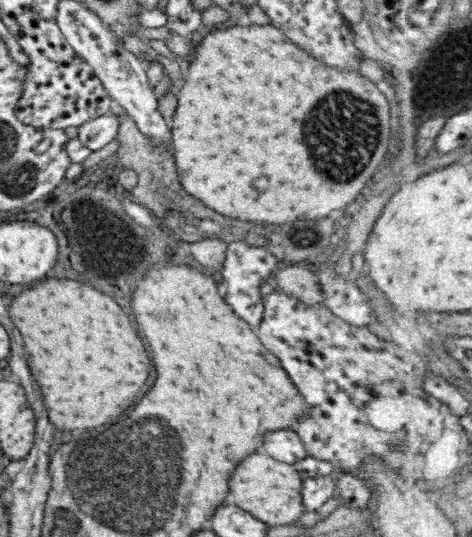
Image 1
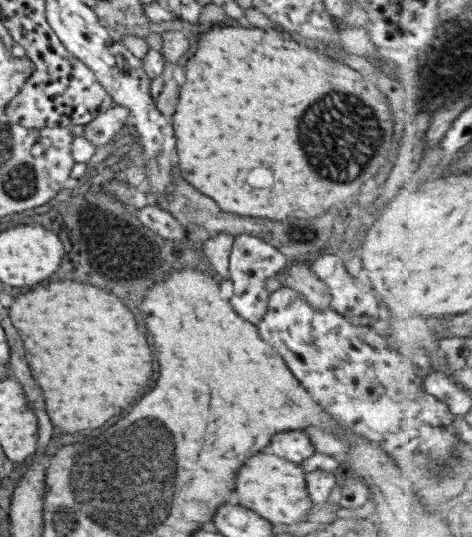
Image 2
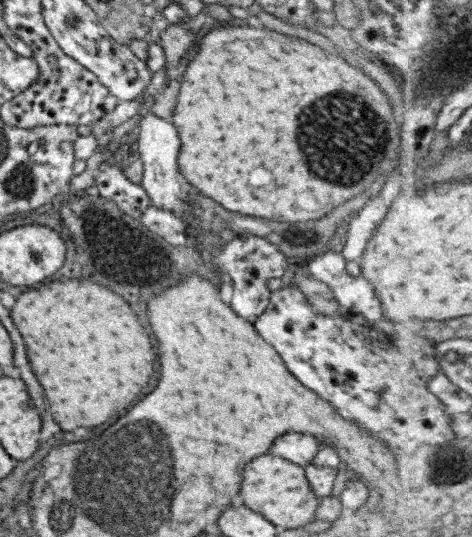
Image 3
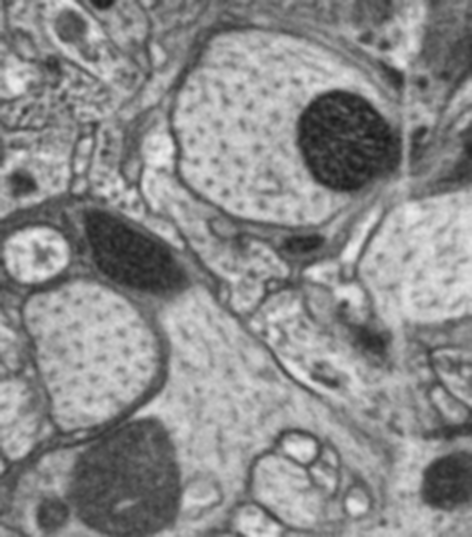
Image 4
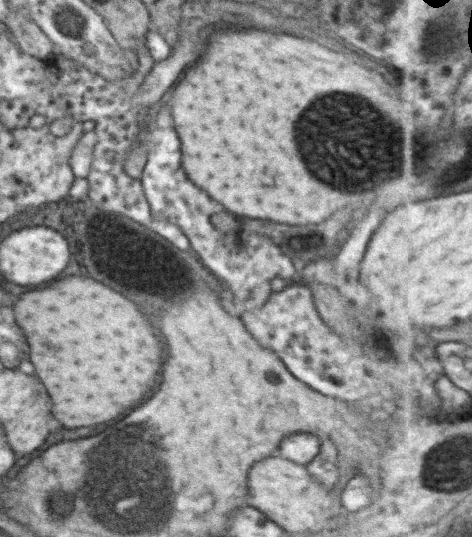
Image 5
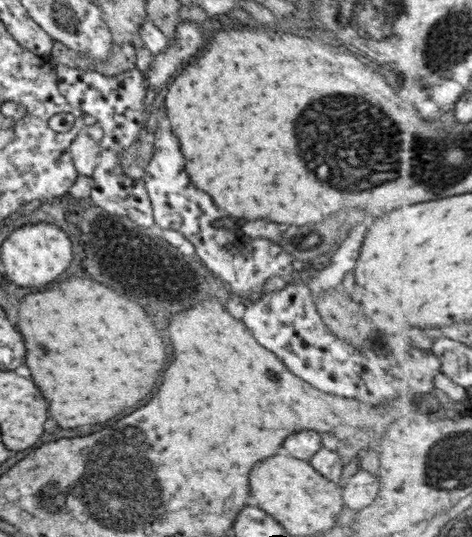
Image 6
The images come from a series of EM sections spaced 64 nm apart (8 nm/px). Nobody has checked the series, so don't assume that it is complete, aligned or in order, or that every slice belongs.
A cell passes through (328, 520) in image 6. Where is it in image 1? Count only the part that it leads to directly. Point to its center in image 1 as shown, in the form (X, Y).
(271, 492)

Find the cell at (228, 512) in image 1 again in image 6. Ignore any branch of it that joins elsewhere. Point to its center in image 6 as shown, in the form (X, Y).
(253, 527)

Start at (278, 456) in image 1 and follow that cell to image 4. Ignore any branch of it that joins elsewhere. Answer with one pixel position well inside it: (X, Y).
(301, 448)

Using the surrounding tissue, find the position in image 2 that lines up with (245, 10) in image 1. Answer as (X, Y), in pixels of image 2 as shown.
(241, 11)

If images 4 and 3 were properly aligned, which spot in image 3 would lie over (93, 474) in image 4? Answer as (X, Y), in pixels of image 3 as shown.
(97, 472)

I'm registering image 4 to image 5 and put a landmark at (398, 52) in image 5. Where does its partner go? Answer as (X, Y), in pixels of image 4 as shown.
(397, 56)

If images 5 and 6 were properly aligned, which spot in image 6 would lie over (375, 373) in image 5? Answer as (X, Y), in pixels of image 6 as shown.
(372, 370)

